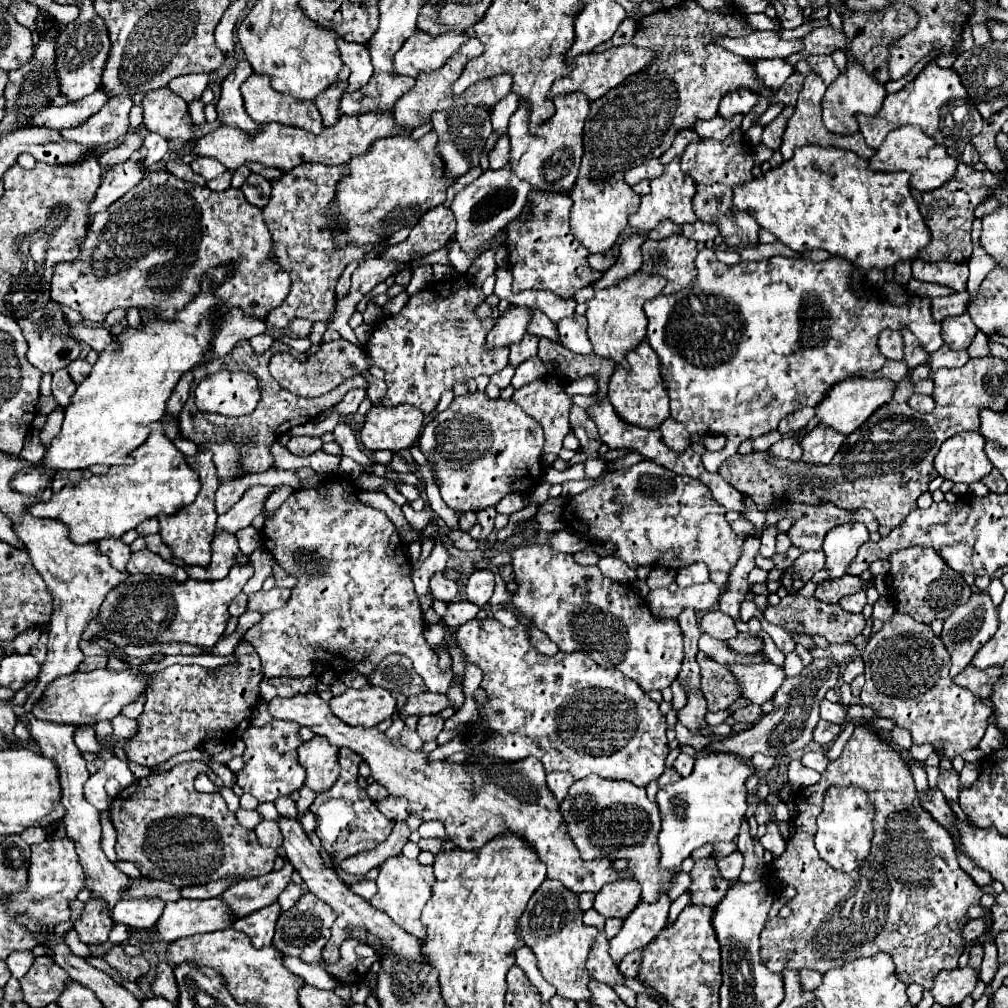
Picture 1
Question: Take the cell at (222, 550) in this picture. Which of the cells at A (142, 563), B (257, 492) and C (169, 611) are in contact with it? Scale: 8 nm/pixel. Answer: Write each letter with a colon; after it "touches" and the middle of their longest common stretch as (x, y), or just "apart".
A: touches (181, 566)
B: touches (225, 532)
C: touches (219, 579)

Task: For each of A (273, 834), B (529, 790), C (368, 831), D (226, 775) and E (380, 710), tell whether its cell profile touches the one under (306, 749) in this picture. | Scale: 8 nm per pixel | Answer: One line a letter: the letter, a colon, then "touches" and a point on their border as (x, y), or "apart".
A: apart
B: touches (327, 740)
C: touches (329, 787)
D: apart
E: apart

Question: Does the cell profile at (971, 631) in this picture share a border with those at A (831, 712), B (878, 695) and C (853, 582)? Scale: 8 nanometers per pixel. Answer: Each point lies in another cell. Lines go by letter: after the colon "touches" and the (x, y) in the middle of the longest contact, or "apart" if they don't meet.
A: apart
B: touches (949, 656)
C: apart

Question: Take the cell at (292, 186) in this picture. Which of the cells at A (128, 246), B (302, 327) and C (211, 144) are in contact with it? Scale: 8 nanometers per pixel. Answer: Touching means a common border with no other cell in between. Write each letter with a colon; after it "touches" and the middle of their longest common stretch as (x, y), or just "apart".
A: touches (278, 263)
B: touches (299, 317)
C: touches (313, 162)

